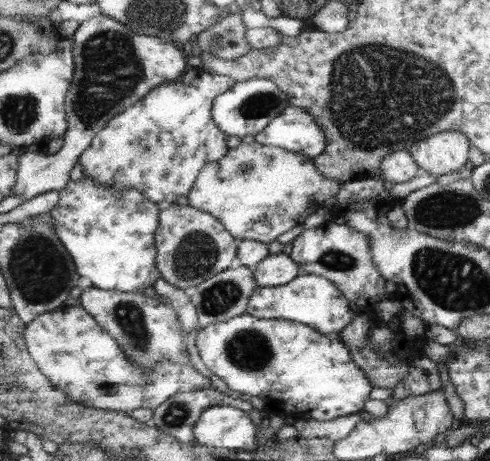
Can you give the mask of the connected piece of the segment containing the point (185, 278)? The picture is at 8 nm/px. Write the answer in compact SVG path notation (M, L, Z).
M189 204L164 205L160 213L155 241L158 244L157 264L162 277L184 291L199 286L219 273L238 264L238 240L215 216Z

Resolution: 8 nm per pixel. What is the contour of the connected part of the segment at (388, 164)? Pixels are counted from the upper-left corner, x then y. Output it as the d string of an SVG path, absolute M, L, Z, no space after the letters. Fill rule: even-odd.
M409 149L387 155L382 162L380 177L388 185L392 183L409 183L420 173L419 164Z

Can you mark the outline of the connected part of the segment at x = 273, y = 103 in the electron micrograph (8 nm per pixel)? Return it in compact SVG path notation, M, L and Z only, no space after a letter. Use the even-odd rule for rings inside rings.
M255 78L243 82L237 82L234 87L215 99L212 113L215 123L219 125L221 131L229 136L249 136L254 137L263 132L272 120L281 116L281 112L290 105L289 95L273 80L265 78Z

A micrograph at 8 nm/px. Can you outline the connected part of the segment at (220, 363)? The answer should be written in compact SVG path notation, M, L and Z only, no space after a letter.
M245 313L225 322L216 322L196 332L198 354L204 364L221 378L231 390L263 399L285 416L335 420L343 416L363 414L375 385L351 356L351 351L336 333L327 335L311 325L293 320L267 319Z

